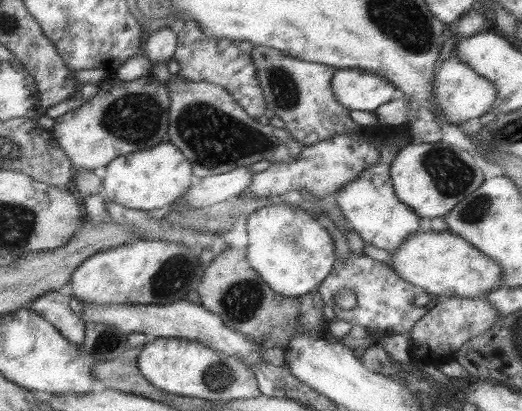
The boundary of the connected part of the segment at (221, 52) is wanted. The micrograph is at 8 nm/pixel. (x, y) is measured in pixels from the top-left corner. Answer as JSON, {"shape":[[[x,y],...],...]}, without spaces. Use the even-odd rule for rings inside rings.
{"shape":[[[188,18],[184,21],[184,27],[177,34],[177,47],[173,56],[180,65],[179,75],[188,81],[206,82],[226,89],[244,112],[255,120],[264,115],[267,103],[250,55],[254,46],[244,41],[206,38],[196,22]]]}

